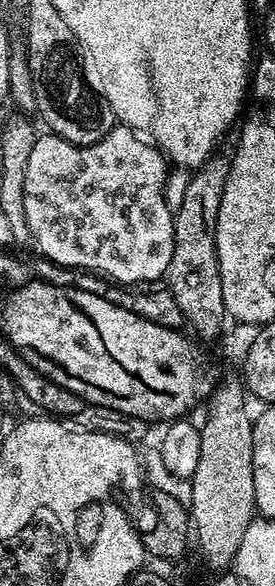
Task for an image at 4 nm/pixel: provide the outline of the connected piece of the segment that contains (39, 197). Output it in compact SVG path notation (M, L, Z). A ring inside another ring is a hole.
M115 124L108 132L108 136L104 136L104 140L96 140L96 144L88 144L87 146L72 144L58 134L39 133L36 144L32 144L28 172L24 176L24 216L27 217L33 245L38 245L39 252L37 253L43 259L50 259L58 266L91 271L114 282L115 280L118 282L154 282L157 278L159 281L165 275L168 264L172 260L172 248L174 247L174 214L165 202L165 196L168 193L166 166L168 167L166 155L153 142L147 140L138 131L121 124Z

